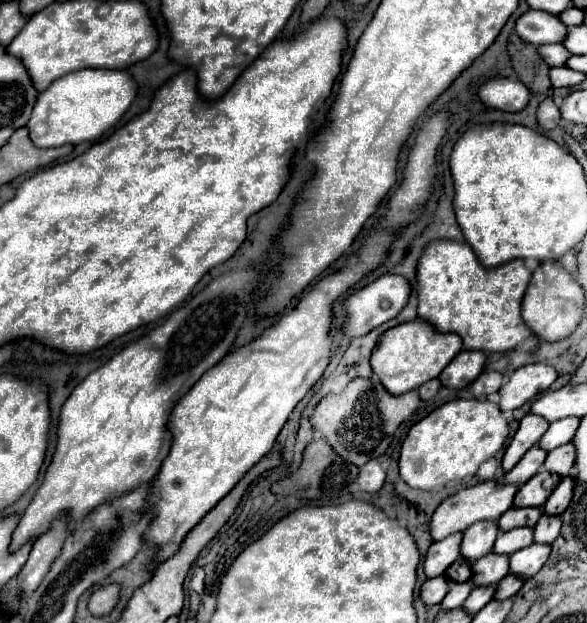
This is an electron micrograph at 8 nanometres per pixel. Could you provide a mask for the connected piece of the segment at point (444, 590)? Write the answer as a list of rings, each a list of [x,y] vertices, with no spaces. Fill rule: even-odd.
[[[436,576],[436,578],[428,578],[424,584],[422,584],[422,590],[420,590],[420,596],[426,604],[440,604],[444,600],[444,596],[448,594],[448,578],[446,576]]]

